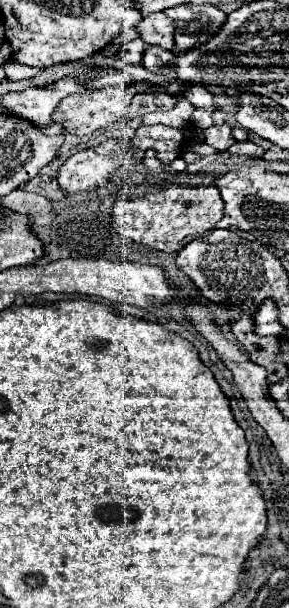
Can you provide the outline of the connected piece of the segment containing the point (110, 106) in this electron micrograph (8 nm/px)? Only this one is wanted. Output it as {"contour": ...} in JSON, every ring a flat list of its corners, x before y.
{"contour":[[115,86,115,88,101,88,101,90,85,90,81,94,65,97,57,106,55,114,51,116,55,122,63,124,63,128,75,136,89,136,101,128,107,128,111,122,117,122,125,116,125,110,129,106,129,90,127,86]]}

